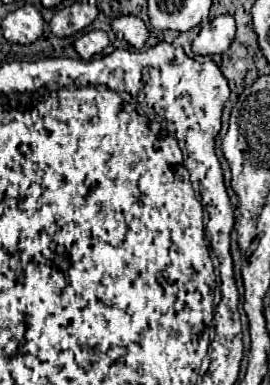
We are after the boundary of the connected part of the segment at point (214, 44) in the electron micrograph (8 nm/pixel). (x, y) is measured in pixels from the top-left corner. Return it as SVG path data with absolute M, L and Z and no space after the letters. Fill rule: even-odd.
M217 16L207 26L201 28L197 38L191 44L193 54L211 56L225 52L231 46L235 36L235 20L231 16Z

